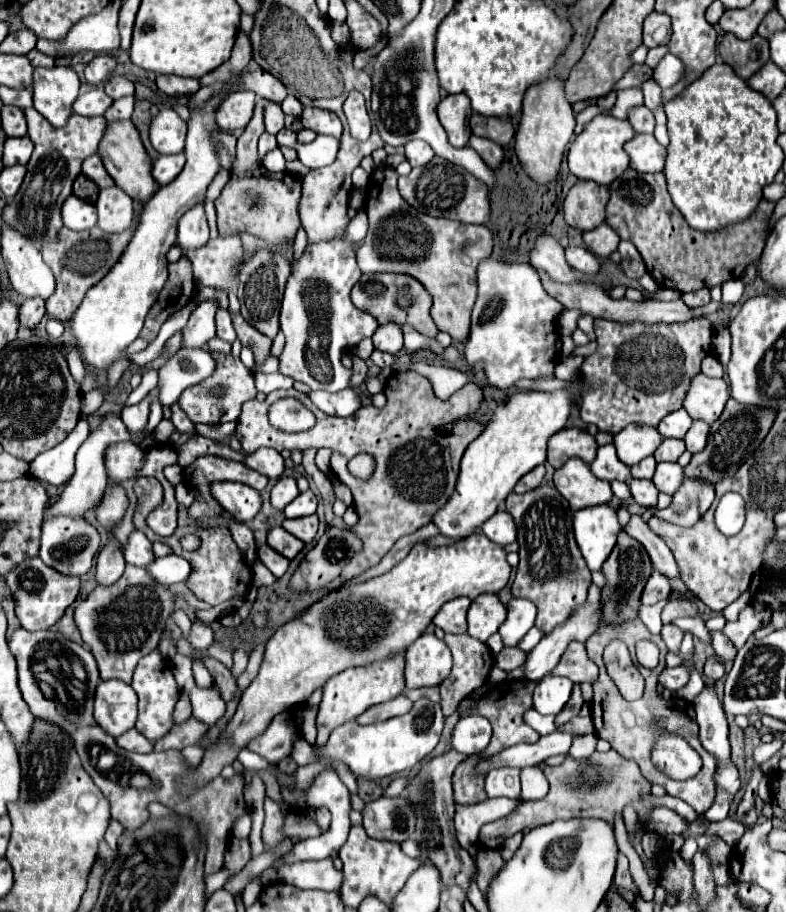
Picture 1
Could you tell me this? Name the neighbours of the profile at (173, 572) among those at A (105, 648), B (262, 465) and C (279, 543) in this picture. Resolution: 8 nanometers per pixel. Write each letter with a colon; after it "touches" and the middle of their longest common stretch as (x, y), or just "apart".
A: touches (153, 579)
B: apart
C: apart

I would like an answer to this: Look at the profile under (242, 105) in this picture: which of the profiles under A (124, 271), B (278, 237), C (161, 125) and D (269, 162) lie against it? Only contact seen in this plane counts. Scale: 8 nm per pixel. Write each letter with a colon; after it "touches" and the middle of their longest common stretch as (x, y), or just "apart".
A: touches (215, 111)
B: touches (252, 115)
C: apart
D: apart

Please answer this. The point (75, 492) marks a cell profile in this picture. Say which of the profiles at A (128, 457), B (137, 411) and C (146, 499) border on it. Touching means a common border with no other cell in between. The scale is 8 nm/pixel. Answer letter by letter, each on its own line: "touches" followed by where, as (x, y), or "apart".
A: touches (105, 451)
B: touches (146, 422)
C: apart

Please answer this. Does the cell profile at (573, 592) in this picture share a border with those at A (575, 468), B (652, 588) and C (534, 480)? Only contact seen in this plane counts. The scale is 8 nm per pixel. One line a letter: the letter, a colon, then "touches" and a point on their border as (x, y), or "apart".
A: touches (564, 497)
B: apart
C: touches (528, 490)

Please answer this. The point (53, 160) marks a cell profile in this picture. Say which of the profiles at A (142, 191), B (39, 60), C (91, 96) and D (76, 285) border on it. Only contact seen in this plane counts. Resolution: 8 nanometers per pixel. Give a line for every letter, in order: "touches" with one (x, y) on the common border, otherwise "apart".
A: touches (101, 138)
B: apart
C: touches (87, 116)
D: touches (51, 238)

